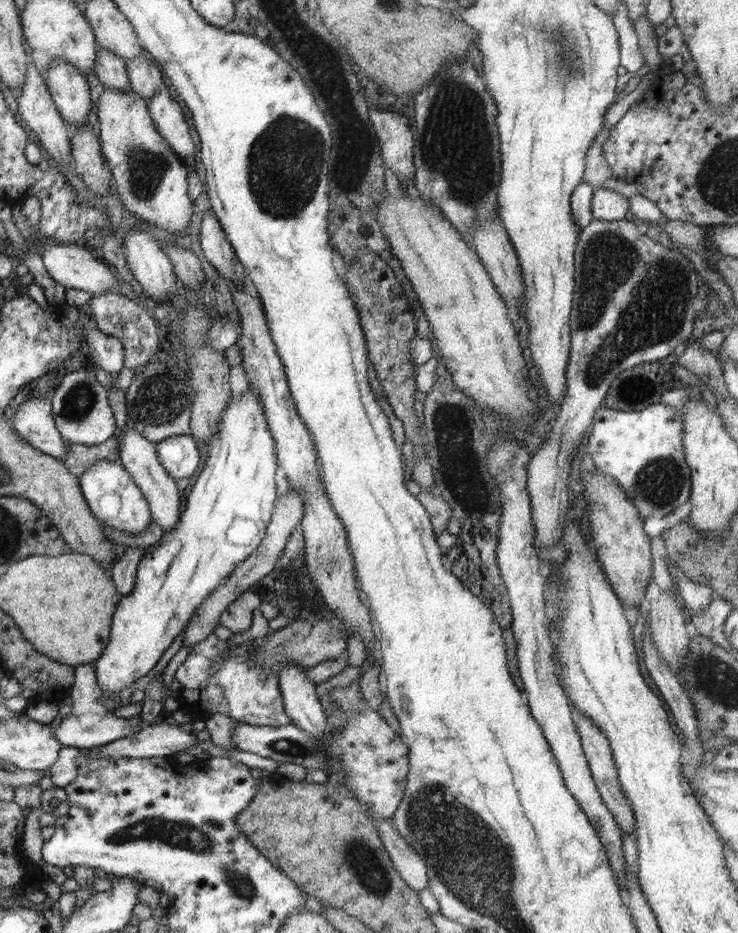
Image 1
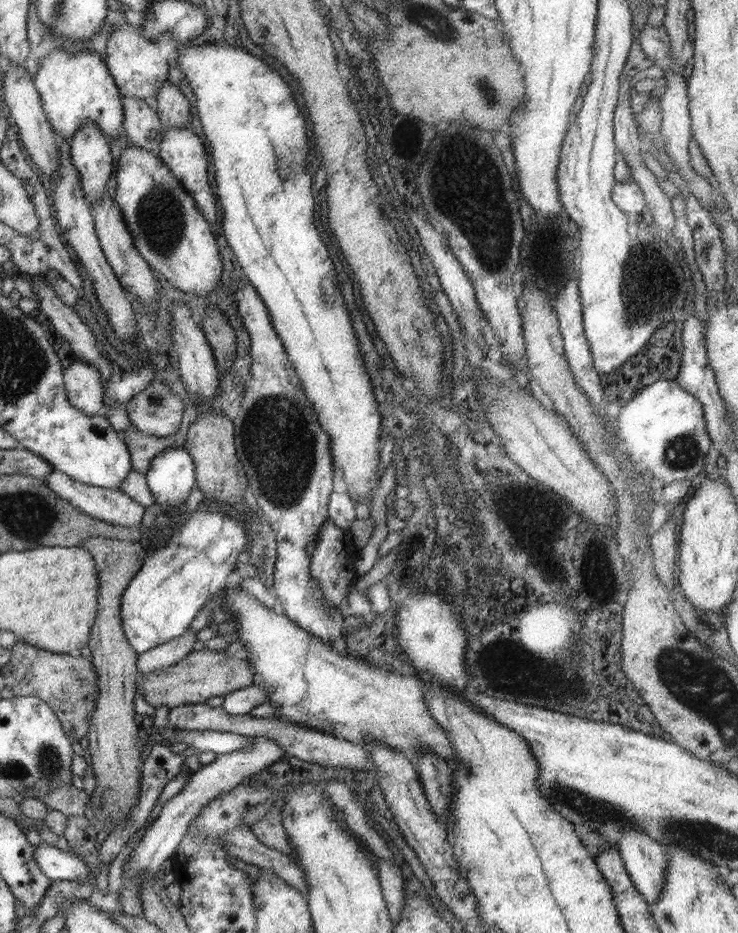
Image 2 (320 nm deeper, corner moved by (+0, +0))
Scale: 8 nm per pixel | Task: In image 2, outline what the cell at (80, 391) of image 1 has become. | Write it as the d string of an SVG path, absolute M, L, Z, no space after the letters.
M73 362L65 371L65 385L69 400L83 413L105 414L104 384L96 368L84 362Z

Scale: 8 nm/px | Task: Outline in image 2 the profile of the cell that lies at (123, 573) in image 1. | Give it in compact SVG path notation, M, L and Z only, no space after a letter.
M59 470L50 471L50 474L43 476L43 480L59 497L69 501L71 505L74 505L77 509L89 514L92 518L131 529L136 528L141 524L145 507L134 501L132 497L129 497L119 488L107 489L87 485L70 478L70 476Z

